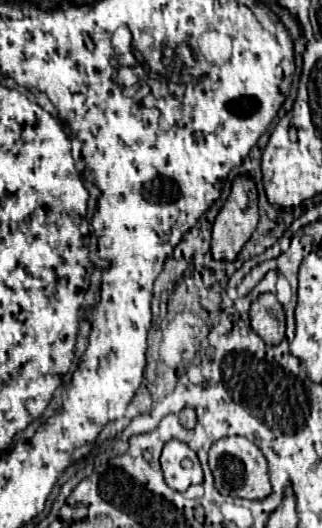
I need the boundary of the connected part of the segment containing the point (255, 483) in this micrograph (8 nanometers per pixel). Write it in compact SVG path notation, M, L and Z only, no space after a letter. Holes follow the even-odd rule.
M227 436L217 440L209 450L209 466L215 478L215 488L223 496L233 498L247 498L247 500L263 500L271 494L269 474L267 474L267 460L263 452L243 436ZM245 468L245 474L243 474Z

